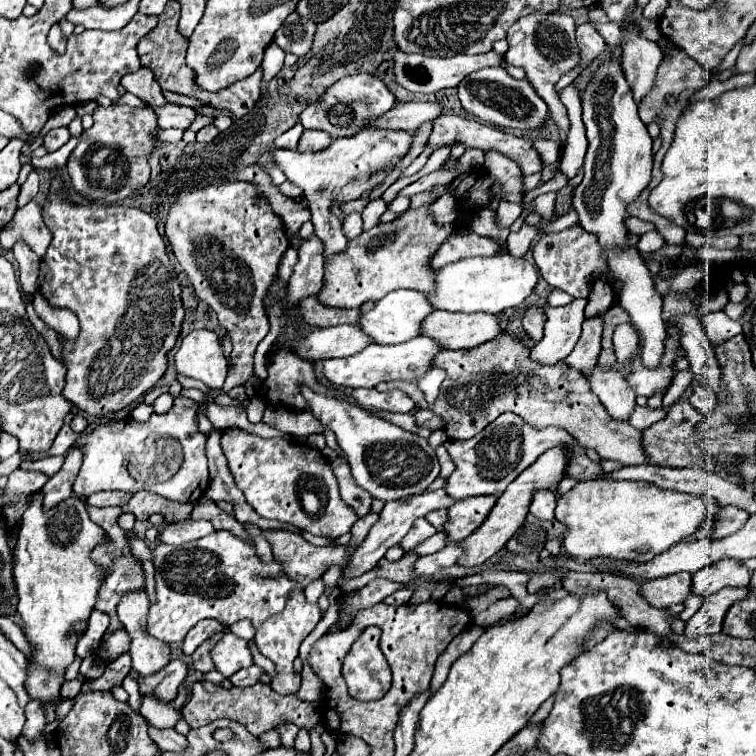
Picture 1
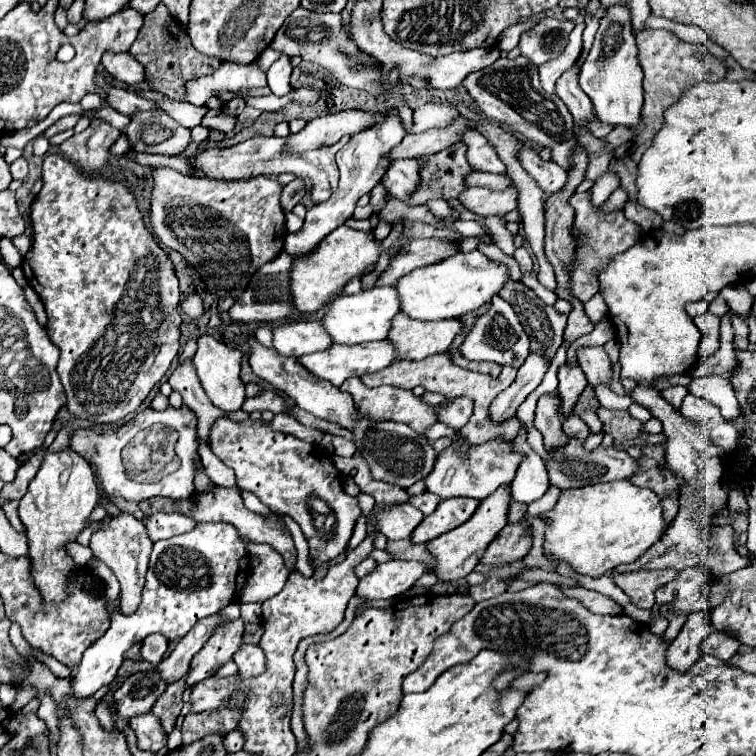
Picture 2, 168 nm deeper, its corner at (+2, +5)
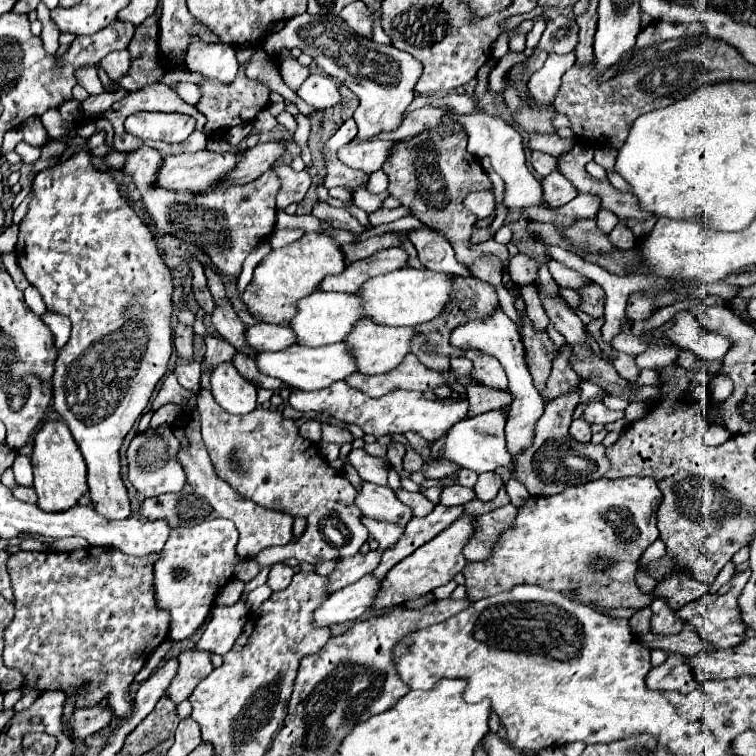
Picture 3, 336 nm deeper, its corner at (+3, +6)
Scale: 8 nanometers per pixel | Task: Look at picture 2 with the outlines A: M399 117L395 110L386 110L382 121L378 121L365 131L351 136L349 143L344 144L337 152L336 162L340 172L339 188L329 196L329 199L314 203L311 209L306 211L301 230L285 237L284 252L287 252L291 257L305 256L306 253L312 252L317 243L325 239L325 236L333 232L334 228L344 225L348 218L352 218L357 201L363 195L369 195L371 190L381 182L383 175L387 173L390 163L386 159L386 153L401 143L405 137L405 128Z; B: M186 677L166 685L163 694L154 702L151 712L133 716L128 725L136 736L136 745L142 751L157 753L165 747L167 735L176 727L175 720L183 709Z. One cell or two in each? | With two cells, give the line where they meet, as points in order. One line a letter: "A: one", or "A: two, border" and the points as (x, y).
A: one
B: two, border (150, 712), (160, 722), (162, 729), (167, 734)

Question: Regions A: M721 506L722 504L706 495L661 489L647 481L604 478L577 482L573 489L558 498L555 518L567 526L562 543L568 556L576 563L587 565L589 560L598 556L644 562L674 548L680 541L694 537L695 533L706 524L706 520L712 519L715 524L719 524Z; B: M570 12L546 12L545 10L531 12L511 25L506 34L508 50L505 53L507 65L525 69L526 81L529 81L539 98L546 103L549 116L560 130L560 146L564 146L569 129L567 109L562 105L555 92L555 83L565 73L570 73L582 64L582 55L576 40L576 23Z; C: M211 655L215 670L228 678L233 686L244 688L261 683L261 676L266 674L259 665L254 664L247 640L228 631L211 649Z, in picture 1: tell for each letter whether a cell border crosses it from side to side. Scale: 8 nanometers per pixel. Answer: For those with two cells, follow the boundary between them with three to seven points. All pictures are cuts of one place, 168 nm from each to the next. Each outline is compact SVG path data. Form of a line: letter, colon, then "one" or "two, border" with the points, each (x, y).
A: one
B: one
C: two, border (254, 664), (241, 668), (227, 677)

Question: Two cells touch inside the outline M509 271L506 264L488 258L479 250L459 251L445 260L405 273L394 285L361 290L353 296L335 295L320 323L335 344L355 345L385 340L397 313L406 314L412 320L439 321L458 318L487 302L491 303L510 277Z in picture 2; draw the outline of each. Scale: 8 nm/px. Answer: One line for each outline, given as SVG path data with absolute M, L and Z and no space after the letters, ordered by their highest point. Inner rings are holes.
M479 250L459 251L430 266L417 268L405 276L398 277L394 289L398 296L400 313L412 320L439 321L458 318L466 312L491 303L493 296L508 280L510 269L500 261L488 258Z
M394 285L361 290L353 296L347 294L335 295L330 302L331 304L327 306L327 312L325 312L325 316L320 323L330 341L335 344L355 345L385 340L392 319L397 313L400 313Z

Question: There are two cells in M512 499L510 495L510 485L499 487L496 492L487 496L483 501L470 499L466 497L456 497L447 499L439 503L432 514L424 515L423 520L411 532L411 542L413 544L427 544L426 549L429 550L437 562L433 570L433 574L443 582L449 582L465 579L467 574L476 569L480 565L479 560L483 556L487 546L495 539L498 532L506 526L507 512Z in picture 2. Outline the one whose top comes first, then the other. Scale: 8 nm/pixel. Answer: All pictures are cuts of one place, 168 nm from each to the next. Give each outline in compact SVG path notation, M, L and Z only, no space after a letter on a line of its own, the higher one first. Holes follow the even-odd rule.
M510 485L499 487L496 492L479 502L479 506L467 522L463 522L461 526L457 526L457 528L453 528L446 534L441 534L441 536L437 536L437 538L426 543L426 549L435 556L437 566L435 566L433 574L439 580L451 583L454 580L465 579L467 574L476 569L477 565L480 565L479 560L487 546L495 539L498 532L501 532L501 529L506 526L511 499Z
M456 497L447 499L439 503L432 514L424 515L423 520L411 532L411 542L413 544L425 544L441 534L446 534L449 530L461 526L467 522L480 500L466 497Z

